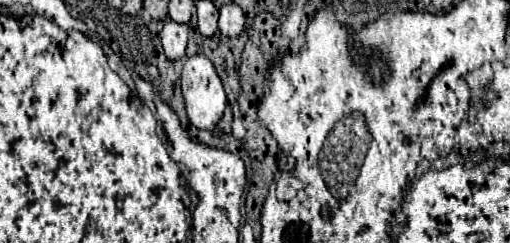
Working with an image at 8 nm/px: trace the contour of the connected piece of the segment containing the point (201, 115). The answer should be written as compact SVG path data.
M203 54L189 56L181 74L181 88L191 124L211 130L227 106L225 90L213 62Z

